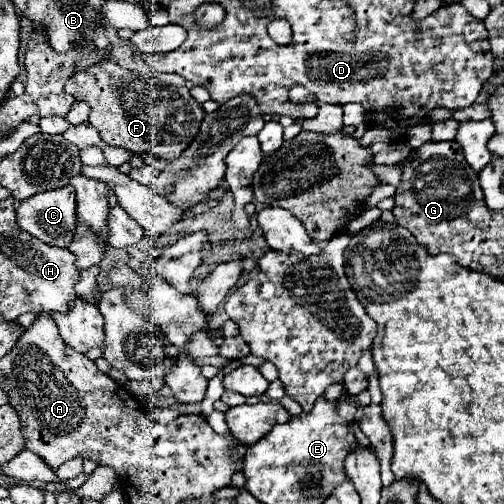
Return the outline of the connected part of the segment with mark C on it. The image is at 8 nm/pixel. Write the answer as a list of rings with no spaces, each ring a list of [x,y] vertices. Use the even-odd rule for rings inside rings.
[[[71,185],[63,189],[53,189],[53,191],[43,191],[37,193],[31,199],[25,199],[17,207],[17,223],[23,231],[31,233],[33,237],[57,245],[57,247],[67,247],[73,239],[75,231],[75,191]]]

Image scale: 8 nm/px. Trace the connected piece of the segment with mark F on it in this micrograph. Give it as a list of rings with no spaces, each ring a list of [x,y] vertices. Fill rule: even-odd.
[[[103,61],[75,73],[67,79],[65,93],[73,95],[77,101],[85,101],[91,107],[89,123],[99,131],[107,145],[123,147],[137,155],[151,153],[151,147],[159,145],[159,139],[167,135],[185,135],[193,139],[205,117],[205,111],[191,97],[187,87],[167,87],[159,79],[129,71],[115,61]],[[129,91],[131,97],[125,97]]]

